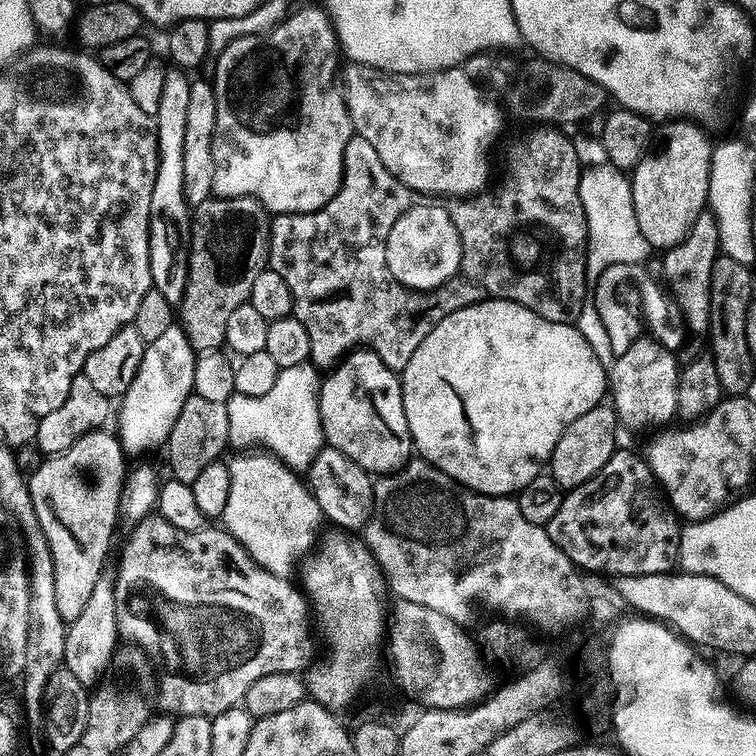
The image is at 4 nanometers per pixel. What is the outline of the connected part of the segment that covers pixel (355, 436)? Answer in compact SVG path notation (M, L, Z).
M360 346L349 352L319 381L321 426L327 447L342 450L369 474L400 471L414 456L400 381L397 369L386 366L371 348Z

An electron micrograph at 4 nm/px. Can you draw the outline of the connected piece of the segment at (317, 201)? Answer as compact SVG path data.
M323 7L289 11L263 38L244 36L222 49L215 59L214 75L216 137L212 143L212 190L217 197L251 198L263 204L269 213L279 214L316 212L338 194L344 177L343 155L354 129L348 101L338 83L336 52L338 56L335 26Z

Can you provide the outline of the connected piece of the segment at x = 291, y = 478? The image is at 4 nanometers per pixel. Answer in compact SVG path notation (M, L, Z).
M264 452L237 456L240 457L228 464L230 490L222 517L223 527L248 551L257 566L274 576L291 577L291 572L296 567L296 571L301 567L302 561L313 551L317 543L316 531L319 530L320 524L322 525L322 513L318 502L312 497L305 481L303 479L300 481L301 477L275 456Z

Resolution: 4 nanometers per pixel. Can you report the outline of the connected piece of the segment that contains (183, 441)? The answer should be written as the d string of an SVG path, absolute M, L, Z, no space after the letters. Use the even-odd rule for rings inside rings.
M190 395L186 398L166 443L171 479L191 485L202 474L202 470L206 470L206 466L217 463L223 457L220 455L229 451L229 438L230 423L226 404L209 402L201 396Z

